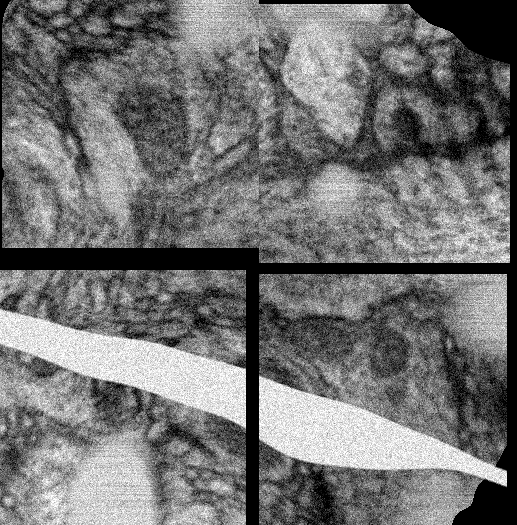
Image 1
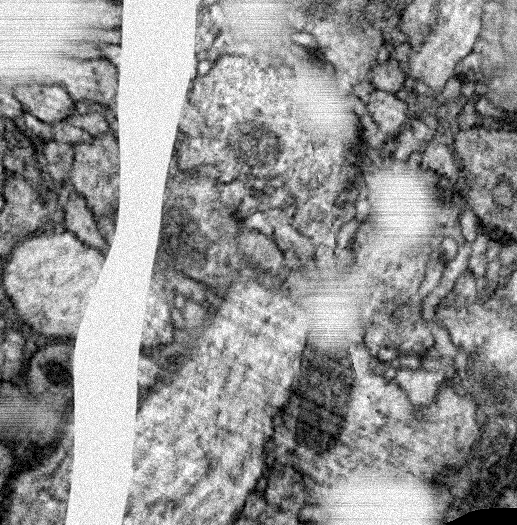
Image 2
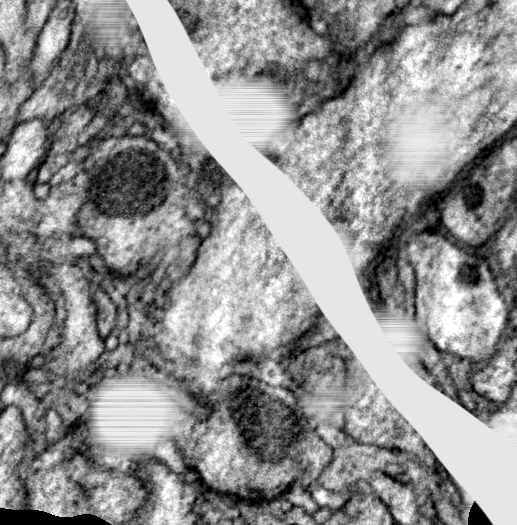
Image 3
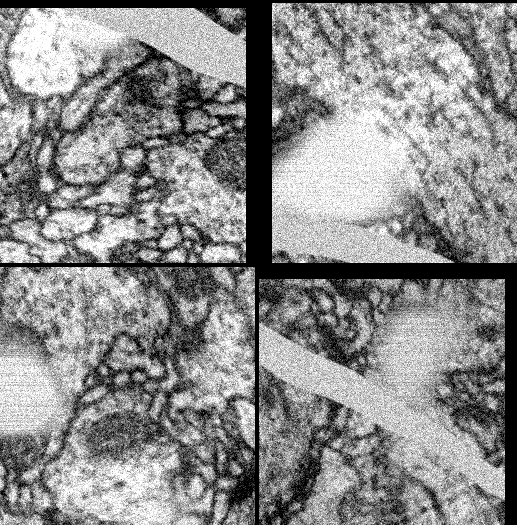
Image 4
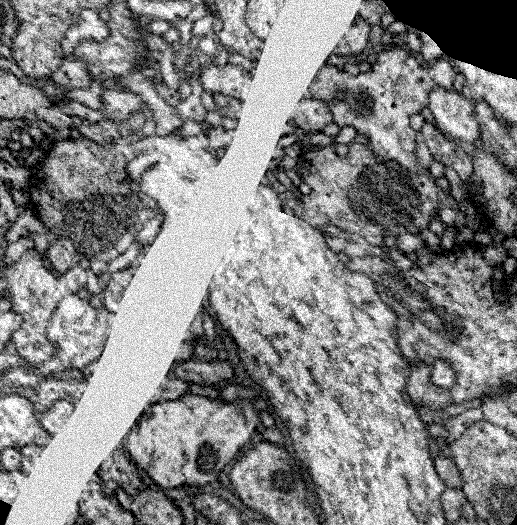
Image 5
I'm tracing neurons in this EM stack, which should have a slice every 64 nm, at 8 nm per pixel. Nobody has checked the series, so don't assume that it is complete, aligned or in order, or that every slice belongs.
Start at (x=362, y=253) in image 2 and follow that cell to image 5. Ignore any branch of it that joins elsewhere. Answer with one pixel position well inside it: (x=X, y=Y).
(x=363, y=194)

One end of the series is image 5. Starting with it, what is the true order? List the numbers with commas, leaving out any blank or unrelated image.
5, 3, 1, 4, 2

